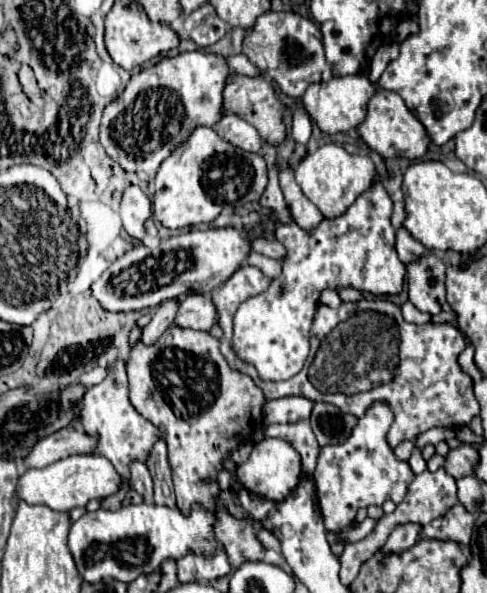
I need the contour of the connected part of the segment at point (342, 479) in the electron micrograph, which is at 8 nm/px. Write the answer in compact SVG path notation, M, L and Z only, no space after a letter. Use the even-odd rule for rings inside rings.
M375 402L361 418L357 418L355 428L343 444L321 446L313 478L321 502L319 510L327 530L337 532L349 528L359 508L367 508L371 504L381 506L385 500L393 500L395 504L399 504L405 498L407 486L413 482L415 474L407 462L395 458L393 448L385 440L391 422L393 410L389 408L389 404Z

